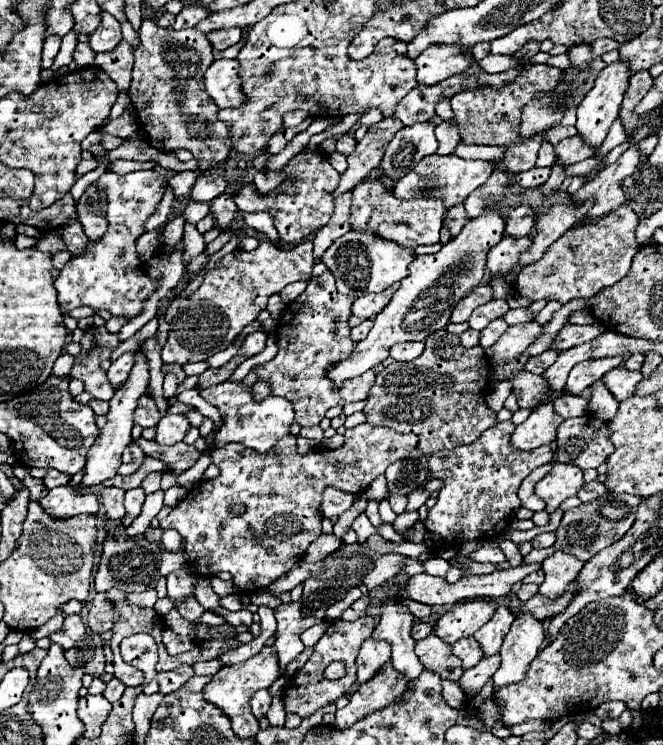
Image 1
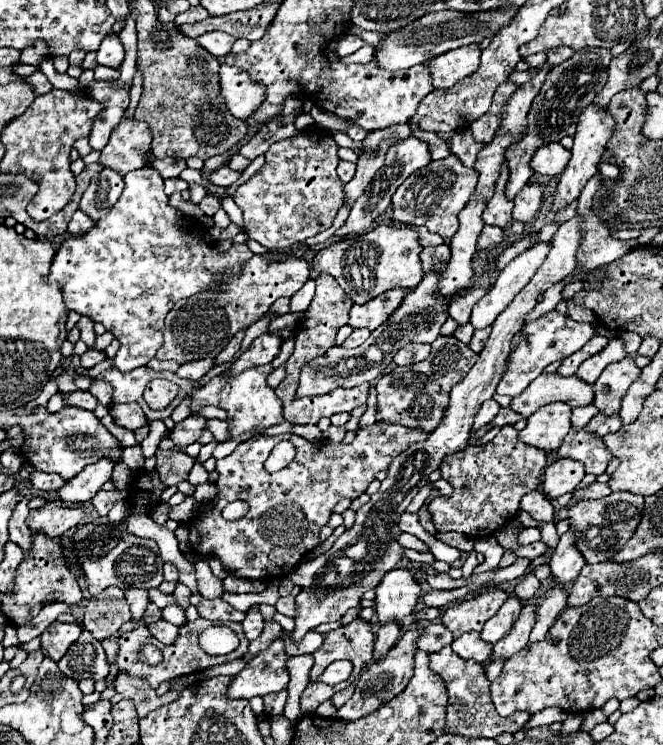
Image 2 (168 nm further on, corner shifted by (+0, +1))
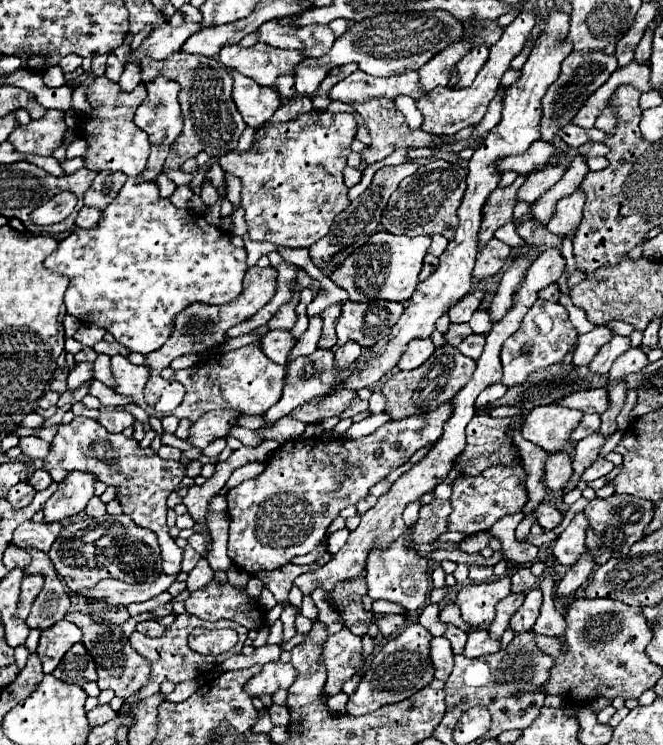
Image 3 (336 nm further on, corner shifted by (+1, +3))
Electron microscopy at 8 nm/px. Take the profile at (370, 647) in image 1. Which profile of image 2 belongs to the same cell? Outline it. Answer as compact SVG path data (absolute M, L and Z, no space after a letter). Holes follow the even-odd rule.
M384 623L378 627L376 643L374 643L374 659L382 659L398 641L400 627L396 623Z

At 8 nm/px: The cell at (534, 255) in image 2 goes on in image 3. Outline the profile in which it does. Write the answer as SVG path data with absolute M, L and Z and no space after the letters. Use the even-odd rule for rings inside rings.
M477 309L469 321L473 333L489 333L491 329L491 317L489 317L489 309Z

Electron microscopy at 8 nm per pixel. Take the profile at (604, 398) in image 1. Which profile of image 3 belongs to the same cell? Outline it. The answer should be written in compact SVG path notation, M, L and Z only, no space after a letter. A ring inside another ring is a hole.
M595 431L591 435L587 435L585 439L577 441L575 445L575 457L573 457L573 469L575 469L575 475L573 475L573 481L569 481L569 489L575 489L575 485L579 483L579 475L585 471L585 467L589 463L593 463L599 455L599 449L605 445L605 441L609 439L609 435L603 435L601 431Z

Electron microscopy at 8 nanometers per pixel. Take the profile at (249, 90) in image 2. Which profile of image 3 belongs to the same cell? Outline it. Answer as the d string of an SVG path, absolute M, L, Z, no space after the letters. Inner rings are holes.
M235 69L229 73L233 77L233 101L237 105L237 111L249 127L259 129L277 111L281 101L279 93L275 89L257 85L251 77L245 77Z

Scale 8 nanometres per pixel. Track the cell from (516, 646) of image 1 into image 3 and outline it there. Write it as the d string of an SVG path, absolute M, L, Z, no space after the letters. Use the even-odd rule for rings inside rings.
M583 553L581 559L577 561L577 565L573 565L565 577L559 581L557 585L557 591L555 591L555 597L569 597L573 595L581 585L587 583L591 571L593 571L593 559L589 557L589 553Z

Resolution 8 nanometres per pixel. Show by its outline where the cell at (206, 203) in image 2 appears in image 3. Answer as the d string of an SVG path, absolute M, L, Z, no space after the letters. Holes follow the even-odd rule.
M205 183L203 191L201 191L201 199L203 199L205 205L215 205L219 201L219 193L211 183Z

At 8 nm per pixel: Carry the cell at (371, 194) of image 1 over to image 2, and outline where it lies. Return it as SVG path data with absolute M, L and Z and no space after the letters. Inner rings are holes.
M418 227L418 231L420 231L420 243L422 243L422 247L428 247L428 245L440 245L440 243L444 243L444 239L442 239L440 235L430 233L426 227Z

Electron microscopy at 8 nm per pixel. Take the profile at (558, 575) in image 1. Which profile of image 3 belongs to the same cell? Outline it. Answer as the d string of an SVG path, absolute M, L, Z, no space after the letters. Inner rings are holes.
M577 513L575 519L567 525L567 529L555 539L553 543L553 555L557 563L563 567L573 567L577 559L587 551L585 547L585 531L587 531L587 521L583 513Z

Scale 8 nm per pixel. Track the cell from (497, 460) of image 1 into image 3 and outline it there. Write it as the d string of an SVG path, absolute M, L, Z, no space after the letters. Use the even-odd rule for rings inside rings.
M521 457L513 461L513 465L491 465L477 477L459 477L451 483L453 495L451 495L451 507L453 513L449 515L447 529L449 531L461 531L465 535L473 535L479 531L489 531L491 525L511 513L519 513L523 505L527 503L527 491L525 491L525 479L527 473L523 469Z

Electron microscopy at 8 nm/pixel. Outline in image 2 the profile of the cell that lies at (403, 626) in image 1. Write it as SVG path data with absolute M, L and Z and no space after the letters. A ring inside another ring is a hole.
M404 567L392 569L384 575L384 579L374 589L376 593L376 615L380 623L396 621L398 617L406 617L414 611L420 601L422 589L418 579Z

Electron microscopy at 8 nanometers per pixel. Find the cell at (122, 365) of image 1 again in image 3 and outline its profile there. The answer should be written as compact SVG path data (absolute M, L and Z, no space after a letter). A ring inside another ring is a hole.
M137 175L137 177L127 177L123 189L113 199L113 203L103 211L99 223L93 229L77 229L67 239L63 239L59 243L55 253L45 259L45 269L47 271L59 271L61 275L71 277L69 279L69 289L65 293L65 305L67 305L67 313L69 315L77 317L83 323L95 323L95 325L103 327L105 331L109 331L115 337L117 343L125 345L131 353L143 353L143 355L147 355L147 353L159 349L167 341L167 337L173 333L173 317L177 315L177 311L185 309L193 301L221 305L221 303L229 303L229 301L239 297L241 283L243 283L243 277L245 277L245 271L247 271L247 251L243 247L233 247L231 245L231 235L225 233L219 227L209 225L203 215L195 215L195 213L191 213L187 209L177 209L169 199L163 199L159 195L159 189L155 181L144 181L141 175Z

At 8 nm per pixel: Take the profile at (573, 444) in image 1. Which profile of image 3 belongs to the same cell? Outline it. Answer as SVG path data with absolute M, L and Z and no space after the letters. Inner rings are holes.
M597 457L597 459L589 465L589 469L585 469L585 471L583 471L581 479L589 483L589 481L593 481L593 479L599 479L599 477L607 475L613 467L615 467L615 465L613 465L611 461L607 461L605 457Z

